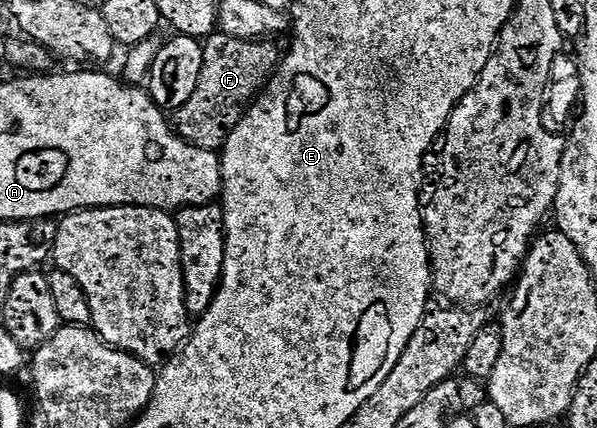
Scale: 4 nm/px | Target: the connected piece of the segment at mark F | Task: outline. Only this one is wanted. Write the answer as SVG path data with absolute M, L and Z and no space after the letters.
M215 32L203 39L202 76L194 96L182 108L174 111L174 129L180 137L203 150L219 151L236 120L246 107L263 91L277 65L277 55L267 50L263 41L238 39Z

